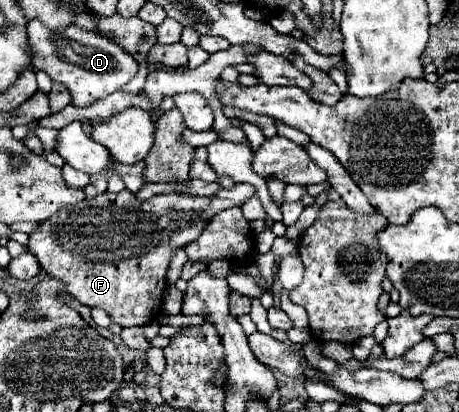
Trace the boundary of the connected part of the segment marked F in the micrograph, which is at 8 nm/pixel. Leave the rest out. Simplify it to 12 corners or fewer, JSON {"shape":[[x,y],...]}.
{"shape":[[254,187],[64,207],[28,249],[120,327],[162,311],[172,251]]}

